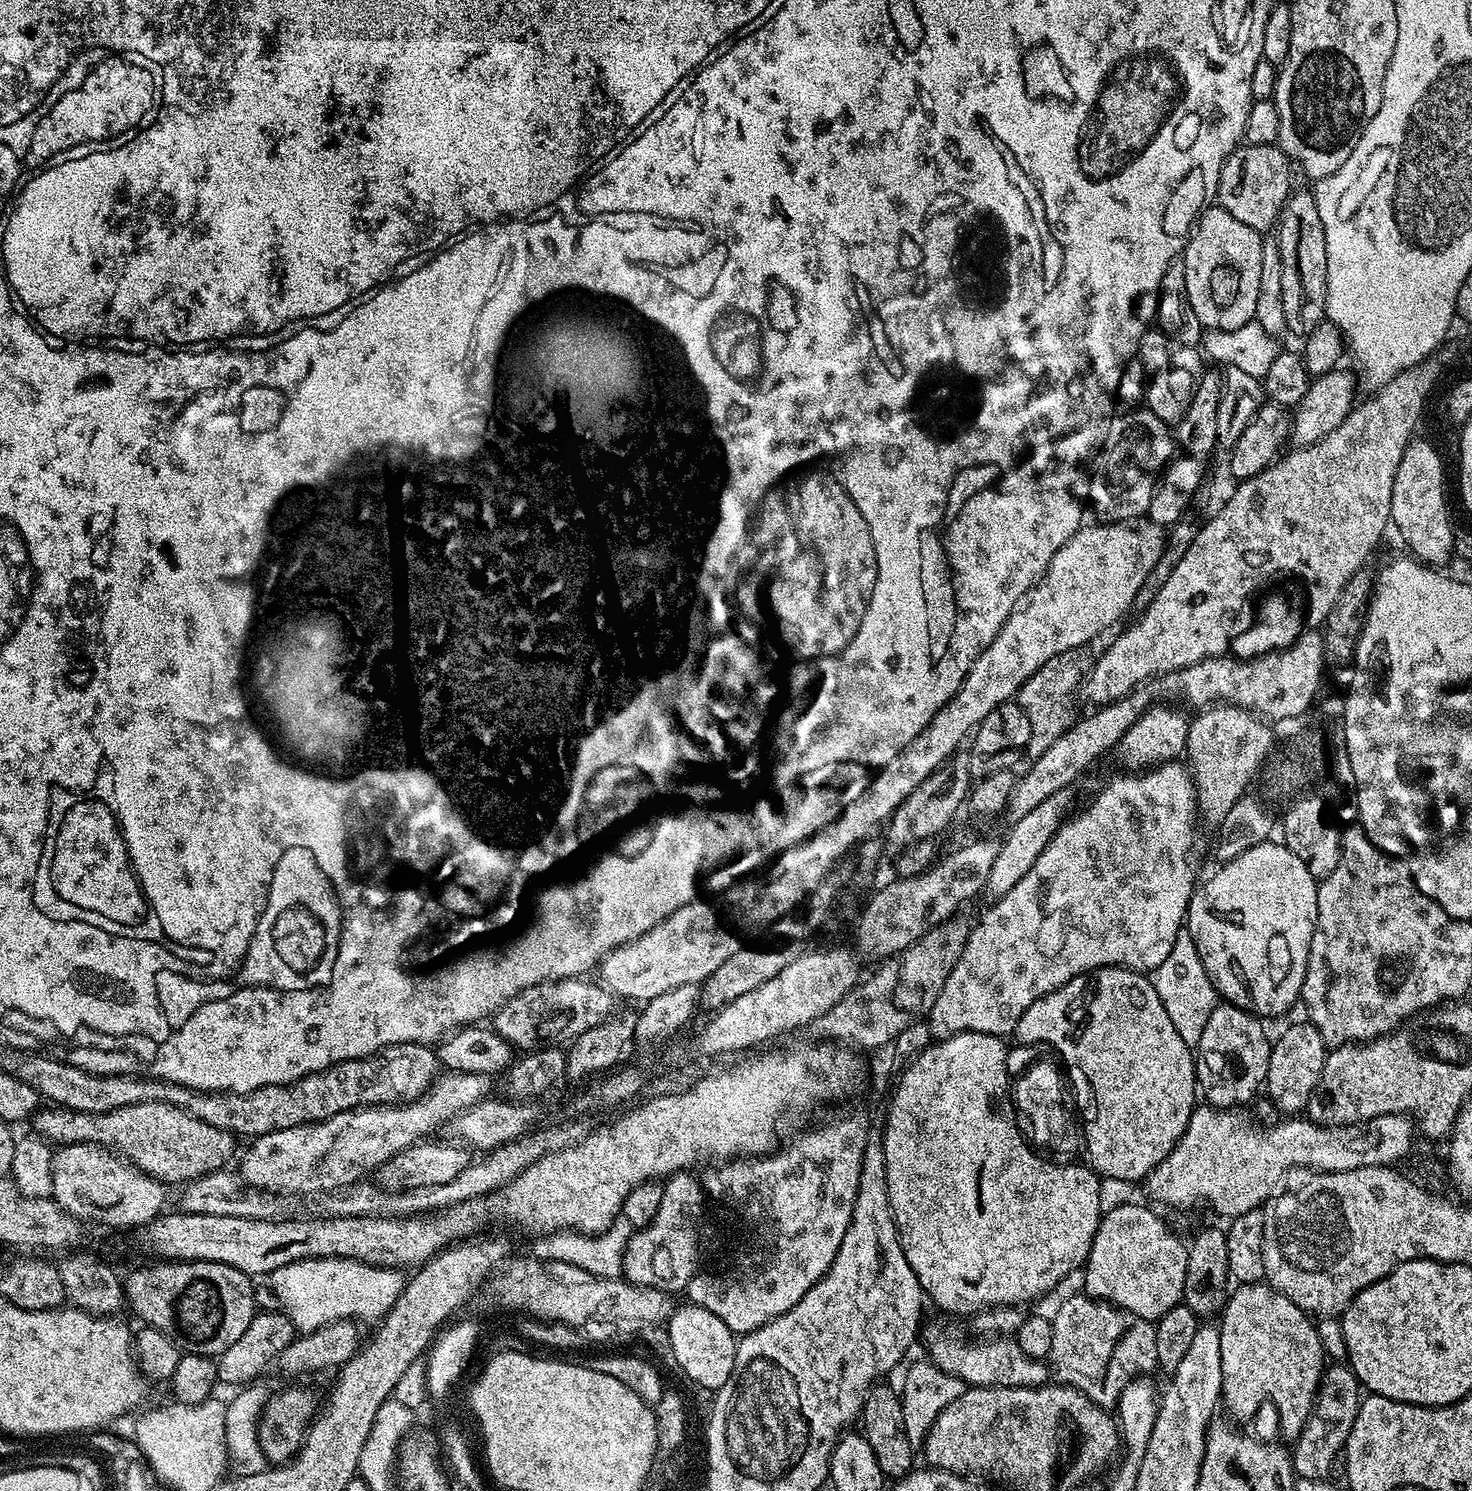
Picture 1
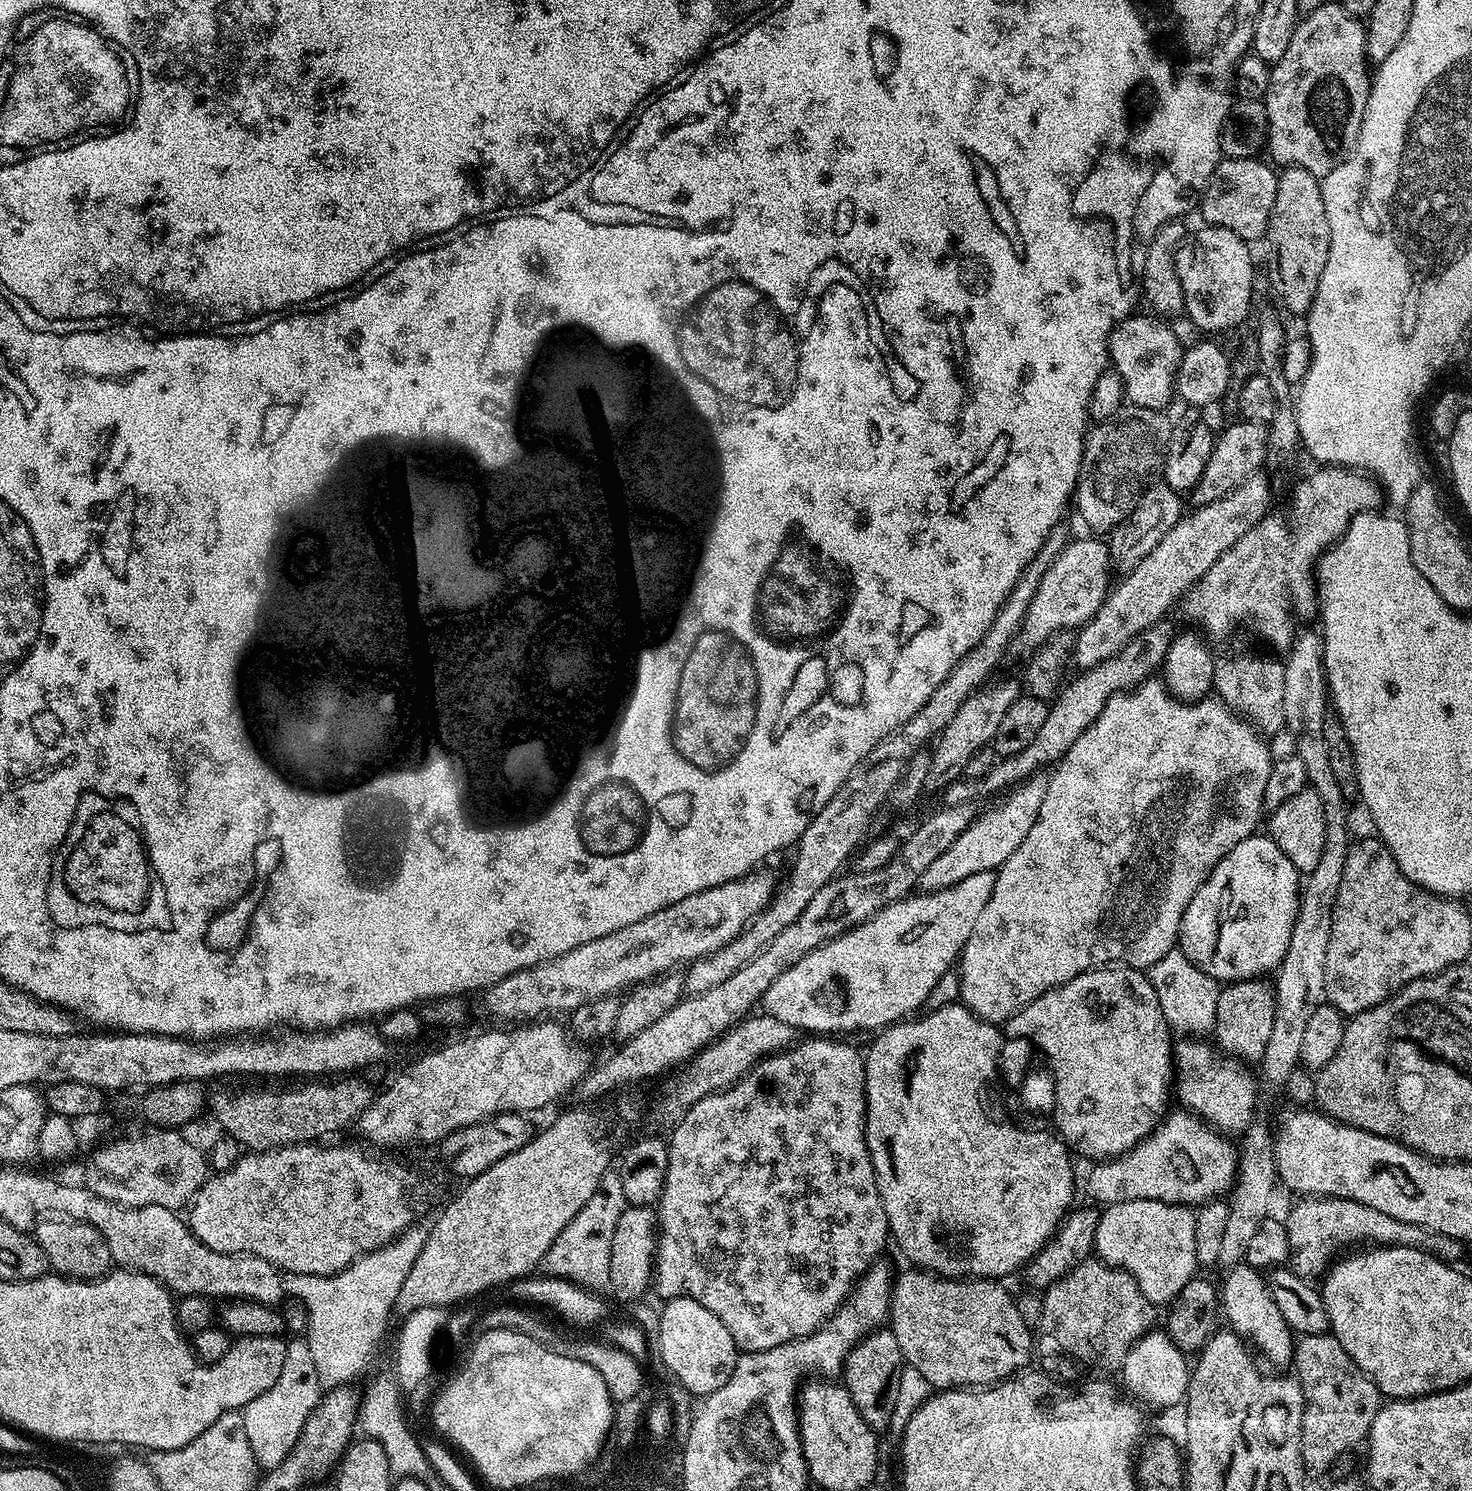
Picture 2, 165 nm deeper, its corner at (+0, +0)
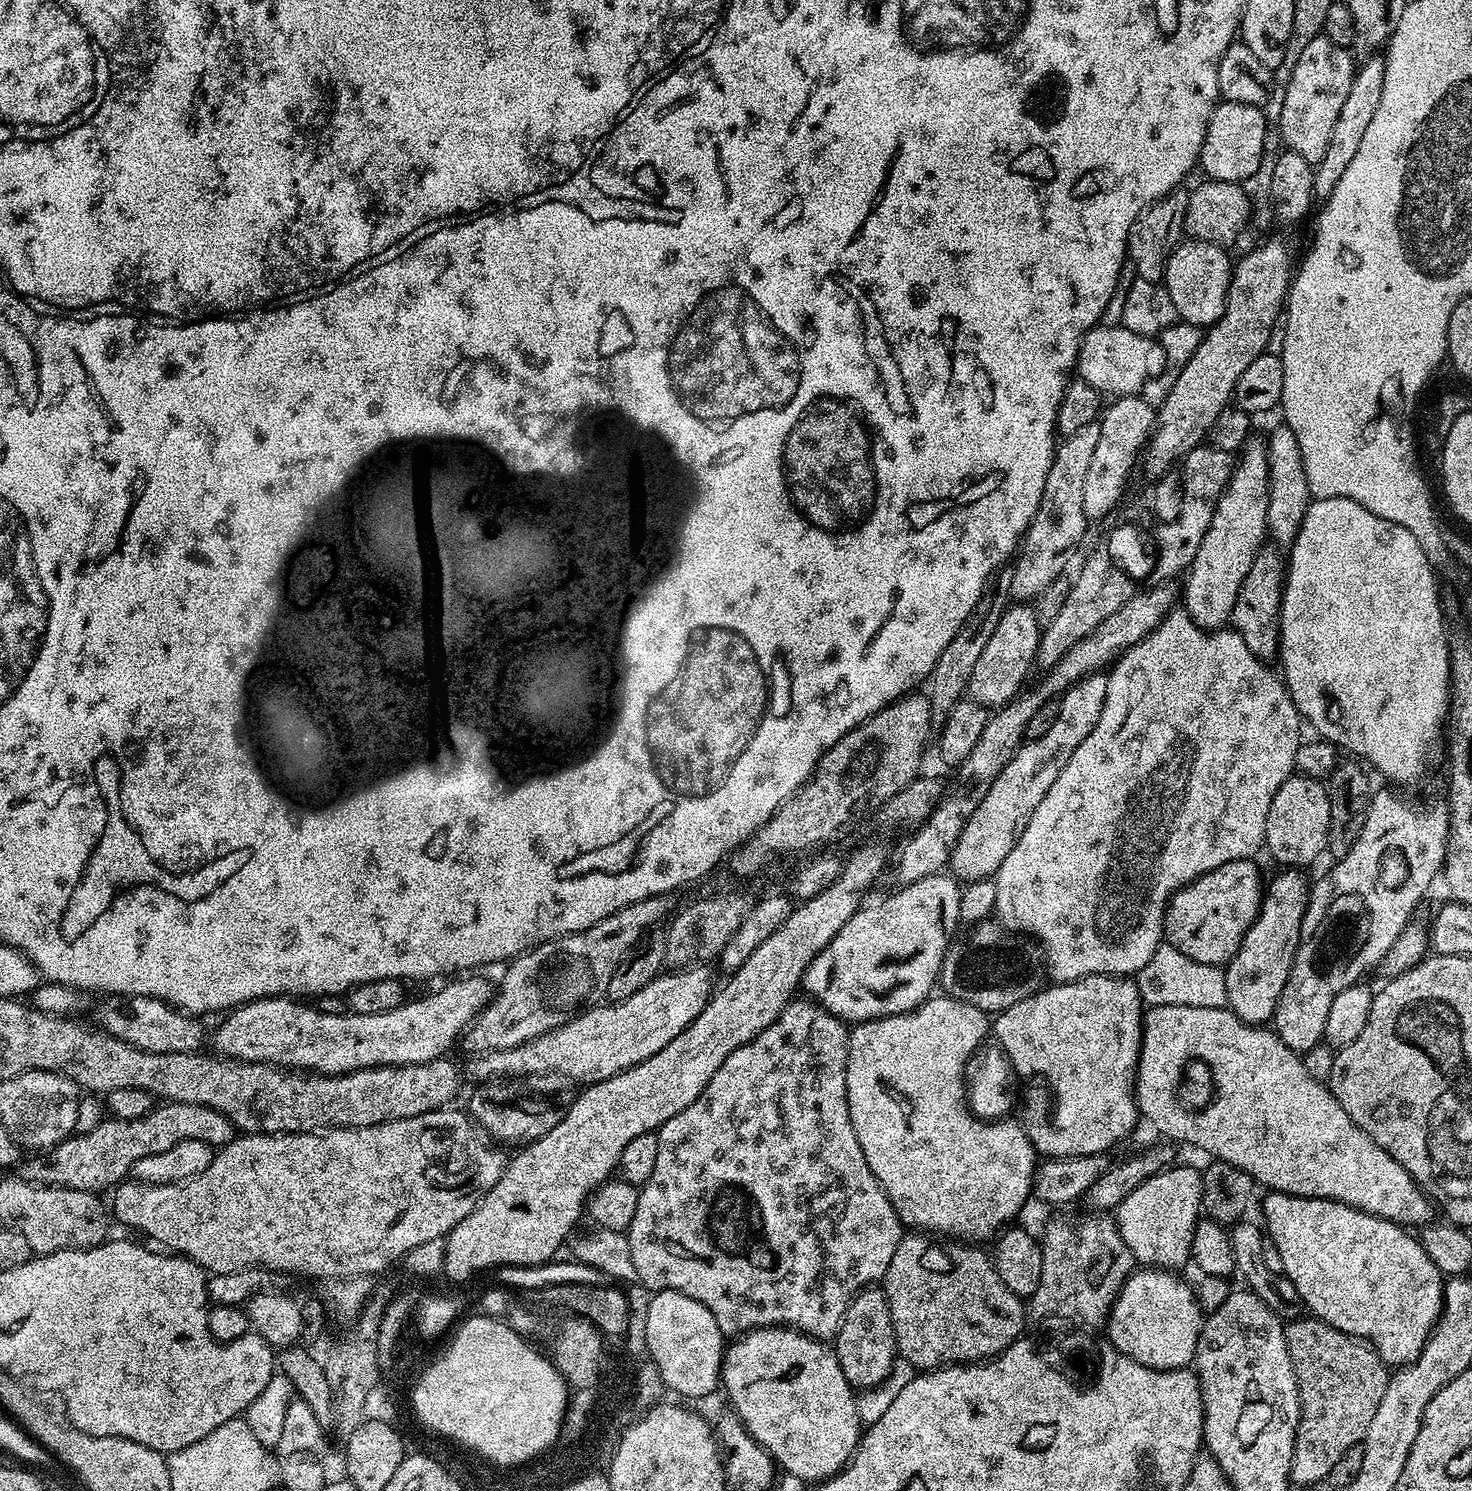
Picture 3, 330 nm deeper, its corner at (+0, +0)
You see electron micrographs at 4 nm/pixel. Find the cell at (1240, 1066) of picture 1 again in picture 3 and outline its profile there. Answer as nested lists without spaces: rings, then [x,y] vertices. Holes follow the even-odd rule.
[[[1280,870],[1269,884],[1267,881],[1262,892],[1260,912],[1224,968],[1227,1007],[1244,1024],[1264,1026],[1276,1015],[1286,978],[1290,978],[1296,947],[1301,942],[1300,931],[1304,928],[1304,918],[1310,912],[1310,880],[1304,874],[1300,870]]]

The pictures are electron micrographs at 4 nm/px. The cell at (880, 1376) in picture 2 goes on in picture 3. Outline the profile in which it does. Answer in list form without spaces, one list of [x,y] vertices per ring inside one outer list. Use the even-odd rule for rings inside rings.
[[[883,1287],[863,1288],[850,1301],[834,1337],[834,1351],[838,1366],[842,1366],[842,1374],[846,1374],[846,1382],[850,1382],[853,1390],[876,1388],[890,1374],[898,1353],[890,1306]]]

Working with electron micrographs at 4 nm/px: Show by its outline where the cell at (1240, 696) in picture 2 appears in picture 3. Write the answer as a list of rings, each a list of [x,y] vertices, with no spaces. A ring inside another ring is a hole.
[[[1265,546],[1254,558],[1242,586],[1238,586],[1238,598],[1234,598],[1231,627],[1246,642],[1250,654],[1268,662],[1280,651],[1280,600],[1284,596],[1286,564],[1275,547]]]

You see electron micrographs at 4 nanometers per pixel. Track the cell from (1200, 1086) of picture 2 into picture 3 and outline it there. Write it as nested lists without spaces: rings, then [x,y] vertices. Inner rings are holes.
[[[1151,1006],[1145,1011],[1144,1033],[1140,1038],[1140,1062],[1136,1066],[1136,1106],[1139,1115],[1143,1119],[1145,1116],[1164,1135],[1161,1137],[1172,1142],[1181,1140],[1184,1144],[1193,1144],[1194,1147],[1201,1148],[1206,1155],[1212,1156],[1208,1158],[1213,1161],[1221,1160],[1230,1166],[1238,1166],[1238,1170],[1246,1170],[1246,1174],[1250,1174],[1257,1185],[1265,1184],[1265,1189],[1295,1196],[1308,1196],[1312,1200],[1337,1200],[1383,1220],[1393,1220],[1401,1226],[1424,1226],[1433,1219],[1433,1201],[1424,1195],[1424,1191],[1414,1182],[1414,1178],[1410,1178],[1410,1174],[1402,1170],[1402,1166],[1398,1166],[1398,1162],[1394,1162],[1394,1158],[1390,1158],[1390,1154],[1386,1154],[1386,1150],[1382,1150],[1378,1142],[1371,1140],[1353,1122],[1350,1114],[1342,1110],[1342,1106],[1338,1106],[1332,1091],[1306,1072],[1298,1053],[1290,1050],[1290,1046],[1286,1046],[1271,1027],[1244,1024],[1227,1006]]]

